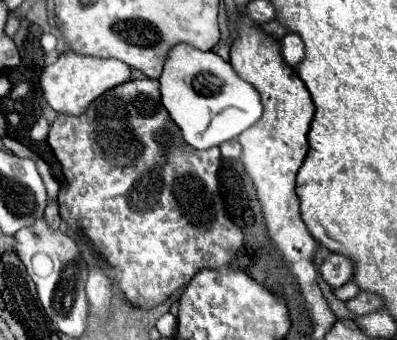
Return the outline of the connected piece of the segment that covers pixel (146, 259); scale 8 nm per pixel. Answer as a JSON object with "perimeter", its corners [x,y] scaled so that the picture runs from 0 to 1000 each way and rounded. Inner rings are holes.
{"perimeter":[[[343,232],[343,238],[322,238],[307,244],[277,268],[267,268],[262,279],[252,279],[247,291],[237,291],[237,303],[222,309],[222,321],[191,344],[191,338],[161,338],[151,332],[131,374],[126,374],[126,397],[121,397],[121,421],[141,456],[141,468],[156,479],[156,503],[166,521],[166,550],[156,550],[146,591],[151,591],[151,632],[161,650],[171,650],[171,662],[181,662],[181,674],[191,674],[191,685],[202,685],[202,674],[212,679],[212,691],[237,715],[237,726],[262,750],[272,785],[262,785],[267,809],[282,821],[282,838],[297,844],[317,879],[348,903],[368,903],[383,909],[393,897],[403,897],[408,885],[418,885],[438,856],[458,850],[474,838],[474,826],[504,797],[504,791],[549,791],[559,785],[574,762],[584,738],[599,738],[610,726],[610,679],[569,638],[564,626],[564,597],[549,574],[549,491],[557,482],[554,438],[524,438],[524,444],[499,444],[484,438],[458,403],[453,403],[453,379],[443,379],[443,362],[423,344],[423,326],[403,309],[403,274],[398,274],[403,244],[393,232]]]}

